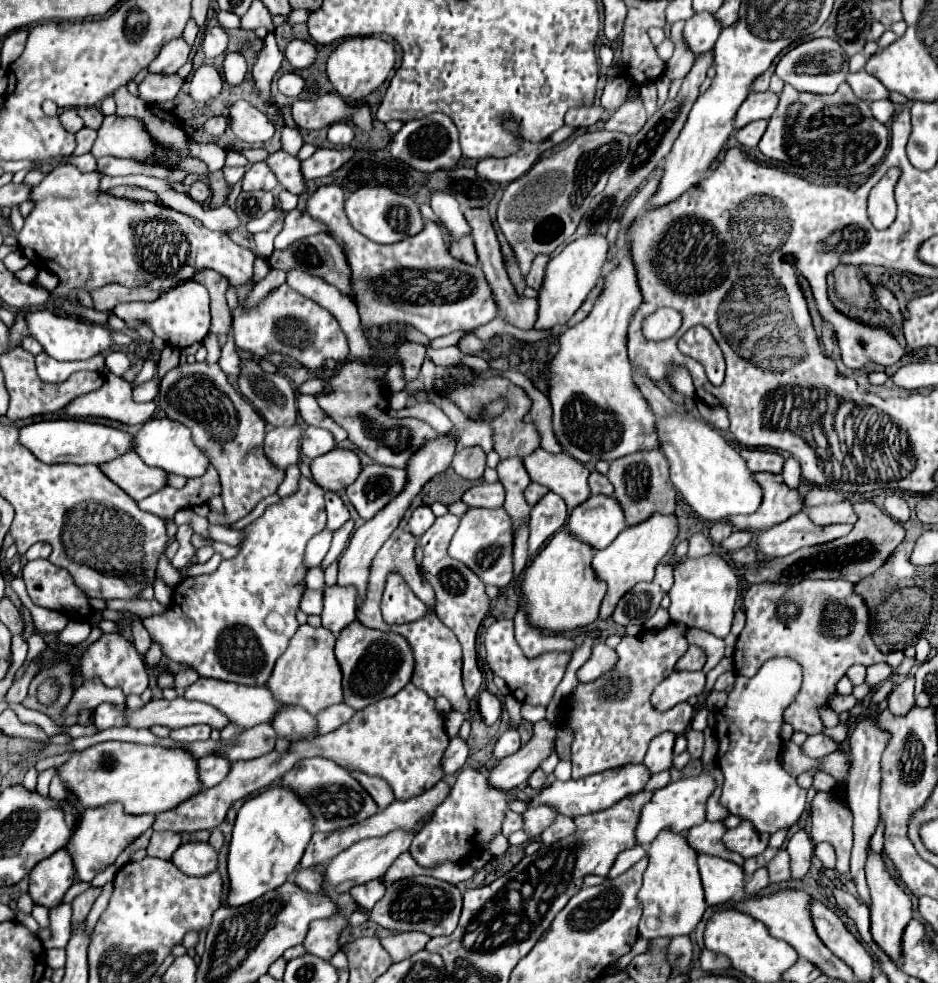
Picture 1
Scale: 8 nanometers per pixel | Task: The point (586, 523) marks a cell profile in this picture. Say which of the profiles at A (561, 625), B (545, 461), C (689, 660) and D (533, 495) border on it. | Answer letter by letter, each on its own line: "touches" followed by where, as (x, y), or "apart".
A: touches (578, 539)
B: touches (581, 503)
C: apart
D: apart

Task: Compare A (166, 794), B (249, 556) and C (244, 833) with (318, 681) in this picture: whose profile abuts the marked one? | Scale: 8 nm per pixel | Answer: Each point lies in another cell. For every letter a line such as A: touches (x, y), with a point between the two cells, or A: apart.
A: apart
B: touches (282, 654)
C: apart

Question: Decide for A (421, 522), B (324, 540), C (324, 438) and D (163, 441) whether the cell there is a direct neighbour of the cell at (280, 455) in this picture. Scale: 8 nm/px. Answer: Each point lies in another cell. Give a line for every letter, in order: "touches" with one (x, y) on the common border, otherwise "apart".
A: apart
B: apart
C: touches (300, 442)
D: apart

